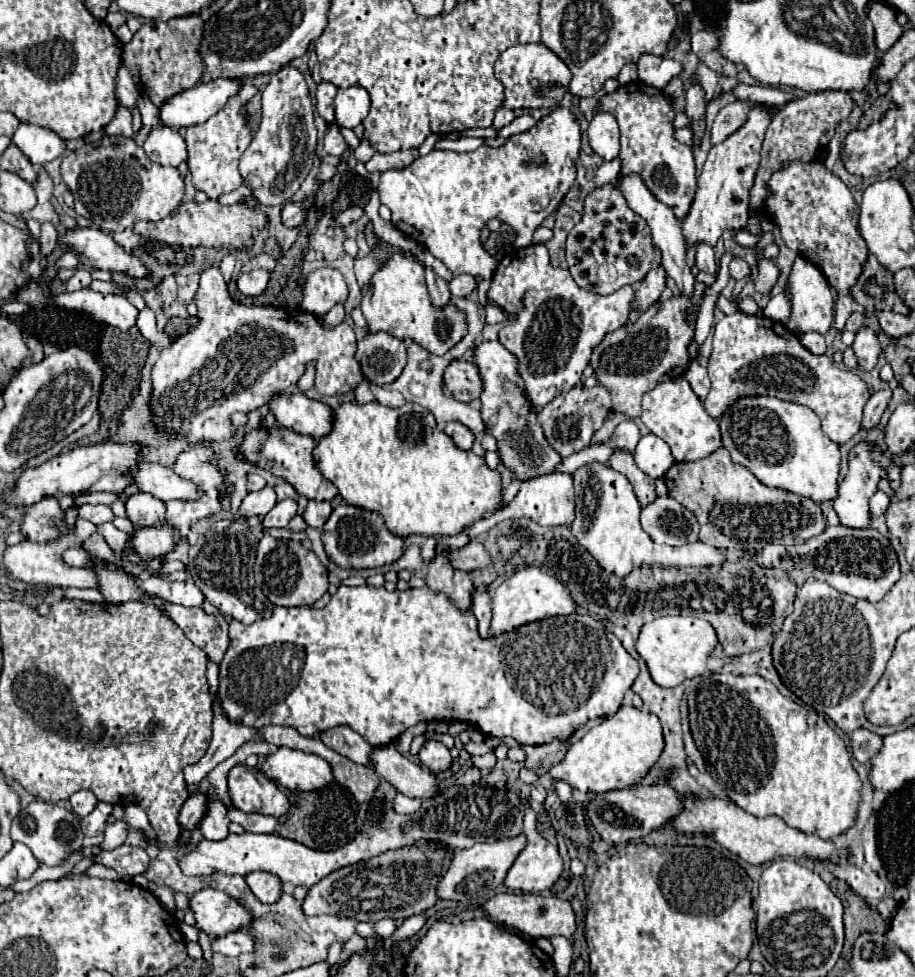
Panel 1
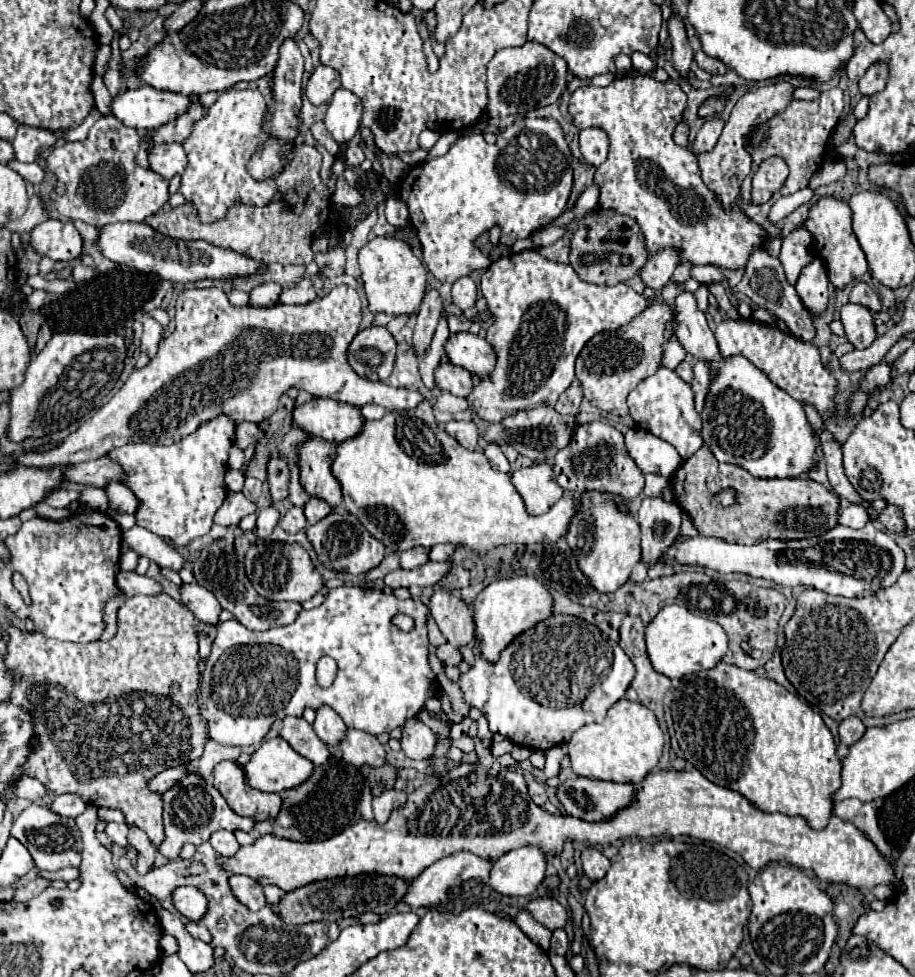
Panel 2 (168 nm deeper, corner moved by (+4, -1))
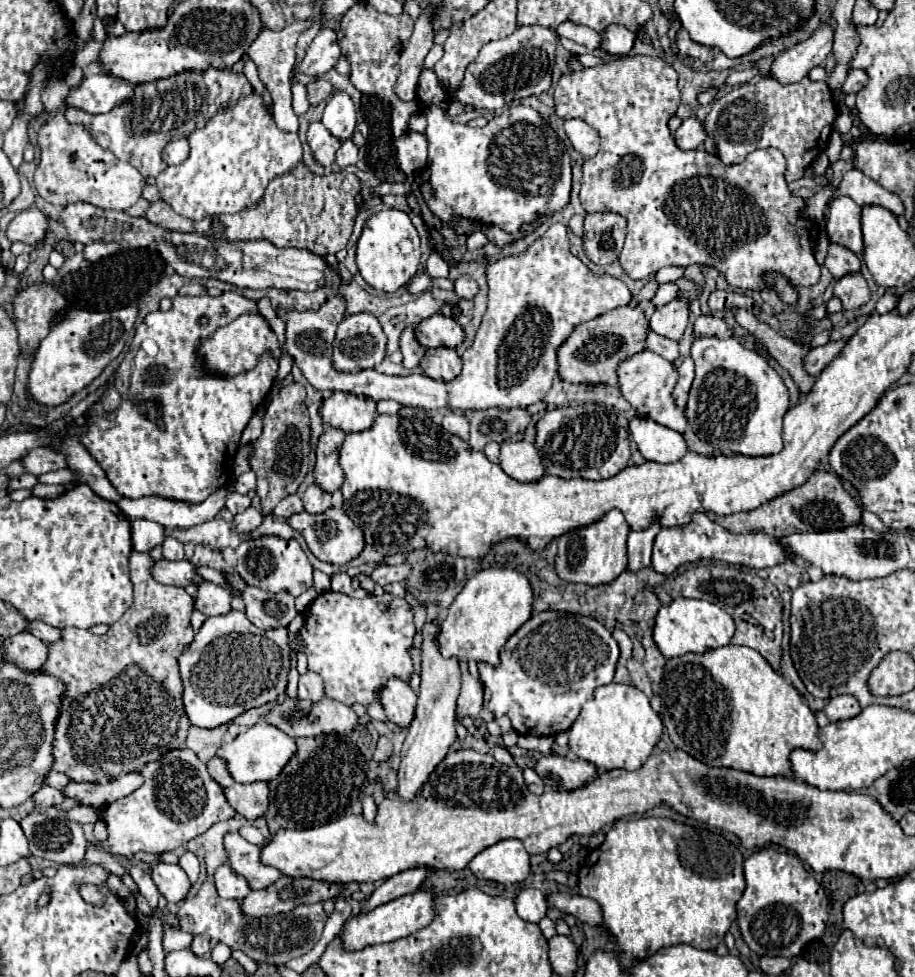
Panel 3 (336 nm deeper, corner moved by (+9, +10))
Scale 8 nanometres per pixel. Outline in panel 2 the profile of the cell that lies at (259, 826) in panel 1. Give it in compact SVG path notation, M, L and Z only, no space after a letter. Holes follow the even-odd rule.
M189 772L185 778L181 778L181 782L177 782L177 786L171 786L167 792L163 792L161 798L165 802L165 806L163 806L165 840L157 846L157 850L167 860L179 858L179 852L181 852L185 842L189 842L193 846L201 846L201 842L209 840L209 836L217 830L231 830L231 832L243 830L243 832L249 832L255 826L255 822L251 818L235 814L229 808L229 804L225 802L225 798L221 796L221 792L213 784L207 784L195 772Z

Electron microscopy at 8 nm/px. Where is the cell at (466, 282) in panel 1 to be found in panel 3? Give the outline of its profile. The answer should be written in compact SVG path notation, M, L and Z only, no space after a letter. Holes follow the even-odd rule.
M462 275L454 281L454 291L460 299L474 299L474 295L478 293L478 285L470 275Z

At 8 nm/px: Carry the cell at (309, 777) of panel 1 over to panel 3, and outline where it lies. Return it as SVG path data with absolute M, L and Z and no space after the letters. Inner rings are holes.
M266 721L256 723L248 731L240 733L234 741L222 743L222 747L218 749L218 757L226 759L228 771L238 783L272 781L280 775L280 771L286 767L286 763L294 755L296 755L296 741L292 737L288 737L284 731L280 731L278 727L274 727Z

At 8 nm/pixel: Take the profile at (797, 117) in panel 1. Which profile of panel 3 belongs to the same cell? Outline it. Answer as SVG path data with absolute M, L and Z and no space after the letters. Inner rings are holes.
M770 77L756 83L740 85L716 99L704 125L708 135L716 139L718 157L726 165L742 163L750 151L760 147L776 147L788 161L786 181L798 181L804 177L804 169L826 149L836 109L832 109L832 91L826 81L812 83L804 77L794 85L780 85Z

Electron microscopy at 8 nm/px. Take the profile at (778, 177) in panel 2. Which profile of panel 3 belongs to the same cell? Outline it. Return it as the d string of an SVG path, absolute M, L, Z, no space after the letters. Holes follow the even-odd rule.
M636 55L636 57L622 57L618 61L612 61L612 63L604 63L604 65L596 65L596 67L588 67L588 69L582 69L582 71L572 71L568 75L562 75L558 85L556 85L556 91L554 91L554 101L556 101L556 115L562 117L564 120L573 118L584 119L588 125L592 125L598 133L600 133L600 141L602 141L602 149L600 153L596 153L592 159L588 159L584 163L584 177L582 177L582 189L580 189L580 203L582 207L586 209L586 213L598 213L598 211L616 211L620 215L626 217L628 221L628 235L626 235L626 245L620 253L620 265L622 269L632 277L632 279L646 279L650 275L654 275L658 269L666 267L666 265L680 265L680 267L688 267L688 265L694 265L694 263L702 263L702 265L708 265L708 267L716 267L720 273L726 275L728 283L734 285L734 287L740 287L740 289L750 289L750 291L764 291L766 285L762 281L762 275L764 273L770 273L770 271L778 271L778 273L784 273L790 283L794 285L814 285L818 283L820 279L820 265L814 261L814 245L816 245L816 237L818 237L818 227L812 223L812 221L806 221L802 219L800 211L802 211L802 205L804 205L804 199L800 197L794 197L784 181L784 171L786 171L786 159L782 155L780 149L774 149L774 147L768 147L768 149L756 149L752 151L742 165L736 165L736 167L728 167L724 165L718 157L714 155L708 155L706 151L702 149L696 149L696 151L682 151L670 129L668 129L668 119L676 113L678 105L680 105L680 89L678 89L678 75L674 71L672 65L668 65L666 61L658 59L658 57L646 57L646 55ZM682 185L686 191L680 191L680 195L674 193L674 189Z

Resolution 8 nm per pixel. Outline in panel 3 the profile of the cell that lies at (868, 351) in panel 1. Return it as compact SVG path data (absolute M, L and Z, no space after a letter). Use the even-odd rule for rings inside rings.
M862 273L846 275L844 279L838 279L834 285L834 295L842 301L844 311L858 309L870 301L870 289Z

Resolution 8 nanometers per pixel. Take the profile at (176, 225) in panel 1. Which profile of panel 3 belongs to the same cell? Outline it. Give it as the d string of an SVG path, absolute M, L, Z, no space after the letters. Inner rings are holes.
M302 161L288 173L274 177L264 197L240 213L234 215L218 215L206 217L202 221L192 221L188 217L178 215L166 201L156 201L146 211L146 217L152 223L162 225L164 229L174 229L182 233L204 233L214 239L228 239L228 241L254 241L266 239L276 247L298 247L308 249L310 253L338 253L346 247L354 219L356 219L356 197L360 193L360 179L352 173L338 173L338 175L316 175L312 173Z

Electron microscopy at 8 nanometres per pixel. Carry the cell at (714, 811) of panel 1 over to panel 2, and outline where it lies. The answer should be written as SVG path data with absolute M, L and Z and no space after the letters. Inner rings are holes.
M463 762L409 794L405 806L395 808L385 824L361 820L323 842L293 842L265 834L255 844L241 846L233 858L219 856L219 864L235 874L251 876L263 886L277 884L289 892L317 880L357 874L397 876L409 882L433 862L461 850L495 862L505 852L529 844L549 856L561 854L565 840L605 846L629 836L693 836L711 840L741 854L755 870L769 862L789 862L797 868L813 870L823 882L843 882L859 890L895 882L895 862L885 858L851 822L831 814L823 830L813 830L801 816L757 810L743 794L709 782L695 768L651 772L635 786L635 798L629 806L617 810L605 822L585 822L573 816L549 814L537 806L527 794L527 782L521 772L517 778L515 772L511 778L505 778L503 788L493 788L487 768Z

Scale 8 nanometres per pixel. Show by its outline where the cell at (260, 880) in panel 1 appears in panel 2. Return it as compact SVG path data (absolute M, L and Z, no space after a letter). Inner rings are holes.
M231 874L229 876L229 886L235 894L235 898L247 906L249 910L261 910L267 902L265 902L265 896L263 896L263 886L249 878L249 876L241 876L241 874Z

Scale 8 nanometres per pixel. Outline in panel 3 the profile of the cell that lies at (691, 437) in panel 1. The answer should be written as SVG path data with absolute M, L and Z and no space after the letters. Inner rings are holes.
M646 349L640 355L632 355L632 359L626 359L618 367L618 377L620 377L620 391L622 391L624 399L636 409L636 413L640 417L648 417L678 433L686 431L686 427L688 427L686 409L678 407L672 397L672 391L678 381L678 371L672 363L668 363L664 357Z

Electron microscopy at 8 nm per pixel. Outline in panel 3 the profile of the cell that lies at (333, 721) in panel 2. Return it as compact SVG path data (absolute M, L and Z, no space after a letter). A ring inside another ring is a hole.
M308 671L306 675L300 677L300 685L298 685L298 697L318 703L324 697L324 683L320 679L320 675Z

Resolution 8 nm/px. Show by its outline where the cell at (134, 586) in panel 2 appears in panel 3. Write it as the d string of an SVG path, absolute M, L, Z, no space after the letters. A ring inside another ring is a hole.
M156 561L152 567L152 577L162 585L178 585L186 587L188 583L198 585L202 579L196 575L194 565L190 561Z

